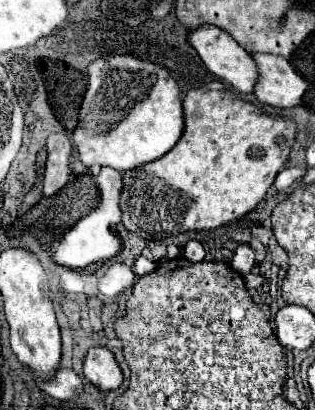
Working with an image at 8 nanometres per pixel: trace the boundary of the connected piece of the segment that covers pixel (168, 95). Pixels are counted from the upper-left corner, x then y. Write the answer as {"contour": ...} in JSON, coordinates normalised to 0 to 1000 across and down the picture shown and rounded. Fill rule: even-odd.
{"contour":[[[410,134],[340,139],[283,159],[283,217],[232,324],[251,388],[263,388],[276,407],[314,398],[378,417],[429,412],[429,402],[517,383],[568,344],[575,324],[575,217],[517,163]]]}

